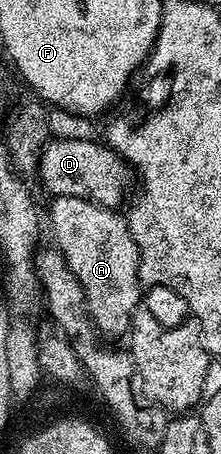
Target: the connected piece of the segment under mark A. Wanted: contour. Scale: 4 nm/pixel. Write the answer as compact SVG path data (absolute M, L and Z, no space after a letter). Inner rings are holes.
M70 196L52 197L53 205L49 208L49 224L53 227L55 247L63 254L71 274L79 282L79 286L85 295L85 311L102 337L124 337L130 331L133 314L142 303L141 292L143 285L137 279L139 270L139 250L135 246L135 238L131 238L128 219L120 211L112 208L104 208L102 204L96 204L83 198L71 198Z

